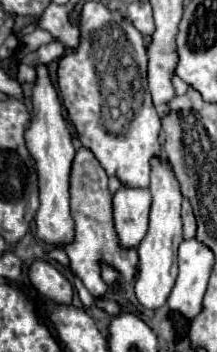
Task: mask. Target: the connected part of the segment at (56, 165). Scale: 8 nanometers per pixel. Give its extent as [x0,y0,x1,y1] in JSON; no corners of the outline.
[24,65,74,245]

